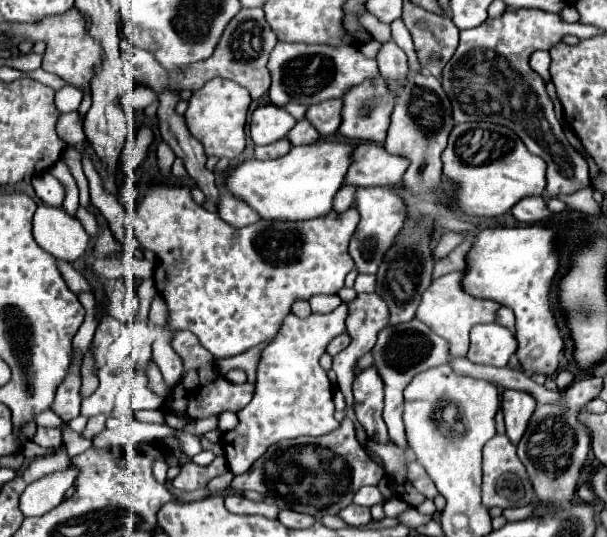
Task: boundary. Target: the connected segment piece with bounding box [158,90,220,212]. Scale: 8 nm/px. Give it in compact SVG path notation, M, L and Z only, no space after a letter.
M164 90L160 96L160 108L158 108L158 120L160 120L160 136L162 140L174 150L178 158L184 160L184 166L188 174L196 180L198 188L206 194L204 208L210 212L216 212L216 198L220 196L214 174L204 168L206 154L202 144L190 136L186 130L184 118L174 112L178 104L178 92L176 90Z

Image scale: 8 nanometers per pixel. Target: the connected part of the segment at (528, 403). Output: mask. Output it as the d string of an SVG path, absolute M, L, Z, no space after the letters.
M504 390L502 394L502 412L506 422L506 434L512 444L518 444L528 420L536 408L536 400L522 390Z

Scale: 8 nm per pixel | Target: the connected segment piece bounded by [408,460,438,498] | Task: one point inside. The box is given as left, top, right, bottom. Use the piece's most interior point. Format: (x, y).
(418, 477)

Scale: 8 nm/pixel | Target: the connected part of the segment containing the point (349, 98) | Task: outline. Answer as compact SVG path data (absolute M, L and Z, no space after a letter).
M368 78L364 80L364 84L352 86L352 90L348 90L348 94L344 94L342 100L342 124L338 132L350 140L370 140L382 144L394 108L394 94L392 90L388 90L388 86L384 86L384 78Z

